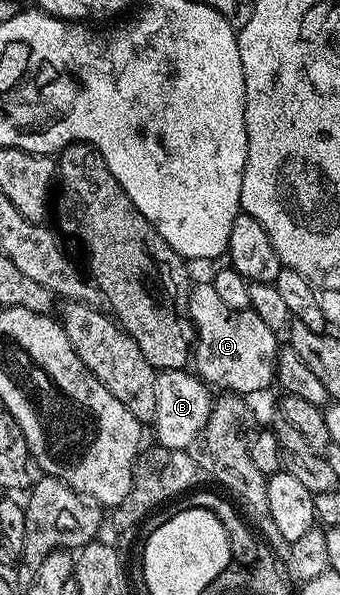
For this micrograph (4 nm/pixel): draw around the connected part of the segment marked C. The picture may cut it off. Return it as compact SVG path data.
M204 280L191 287L188 291L188 311L192 317L194 331L194 370L203 378L209 387L217 388L224 392L231 392L241 396L256 394L269 385L273 385L276 376L276 355L278 353L277 331L270 329L251 308L235 310L226 308L226 303L220 299L218 292L214 292L211 281Z

